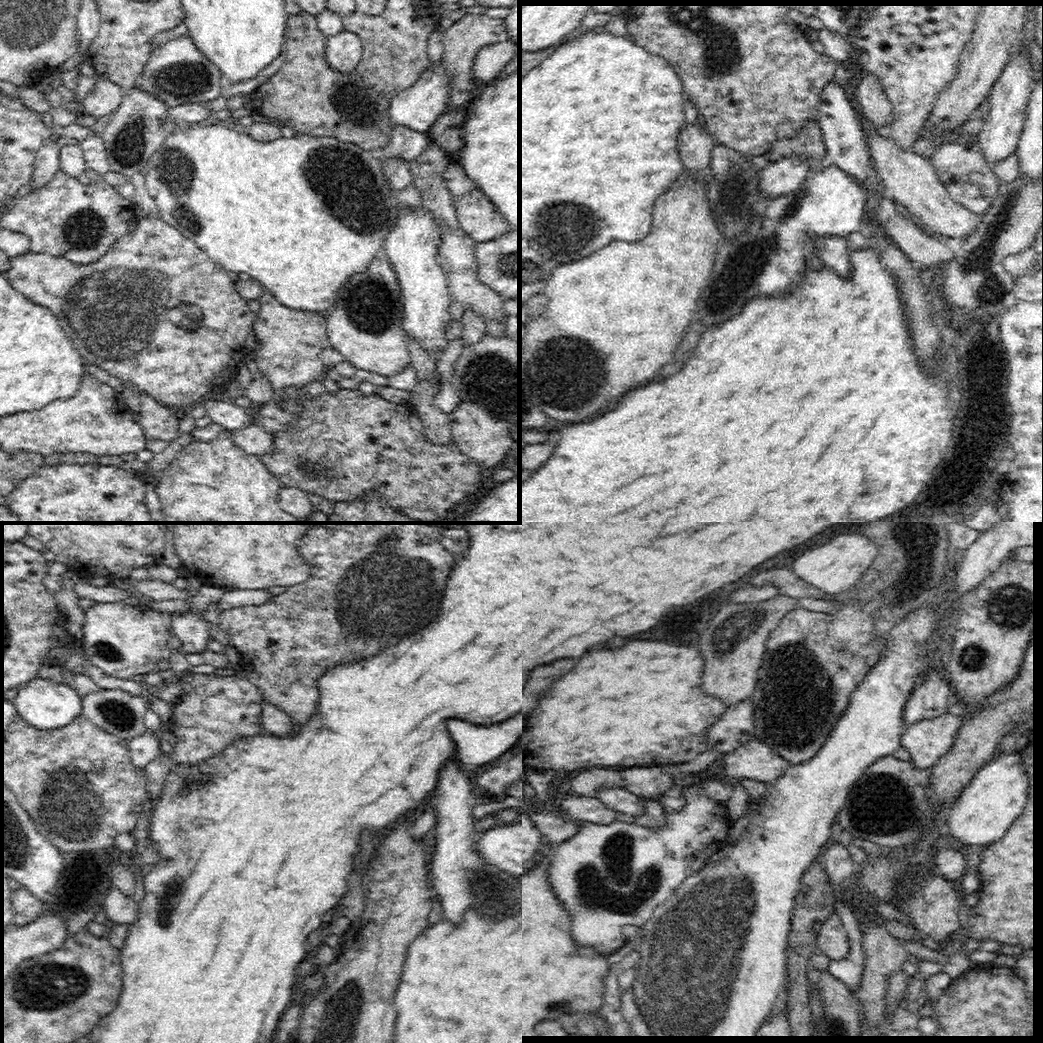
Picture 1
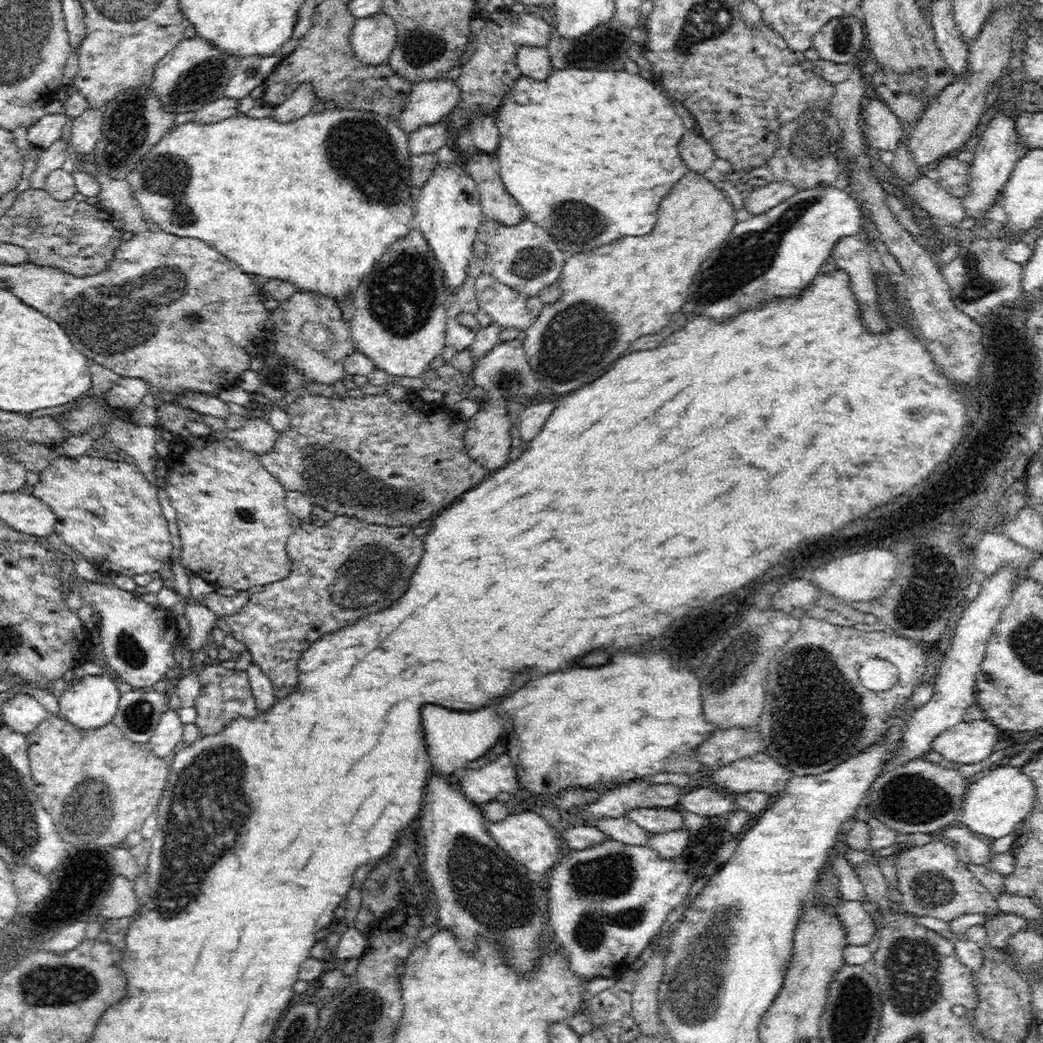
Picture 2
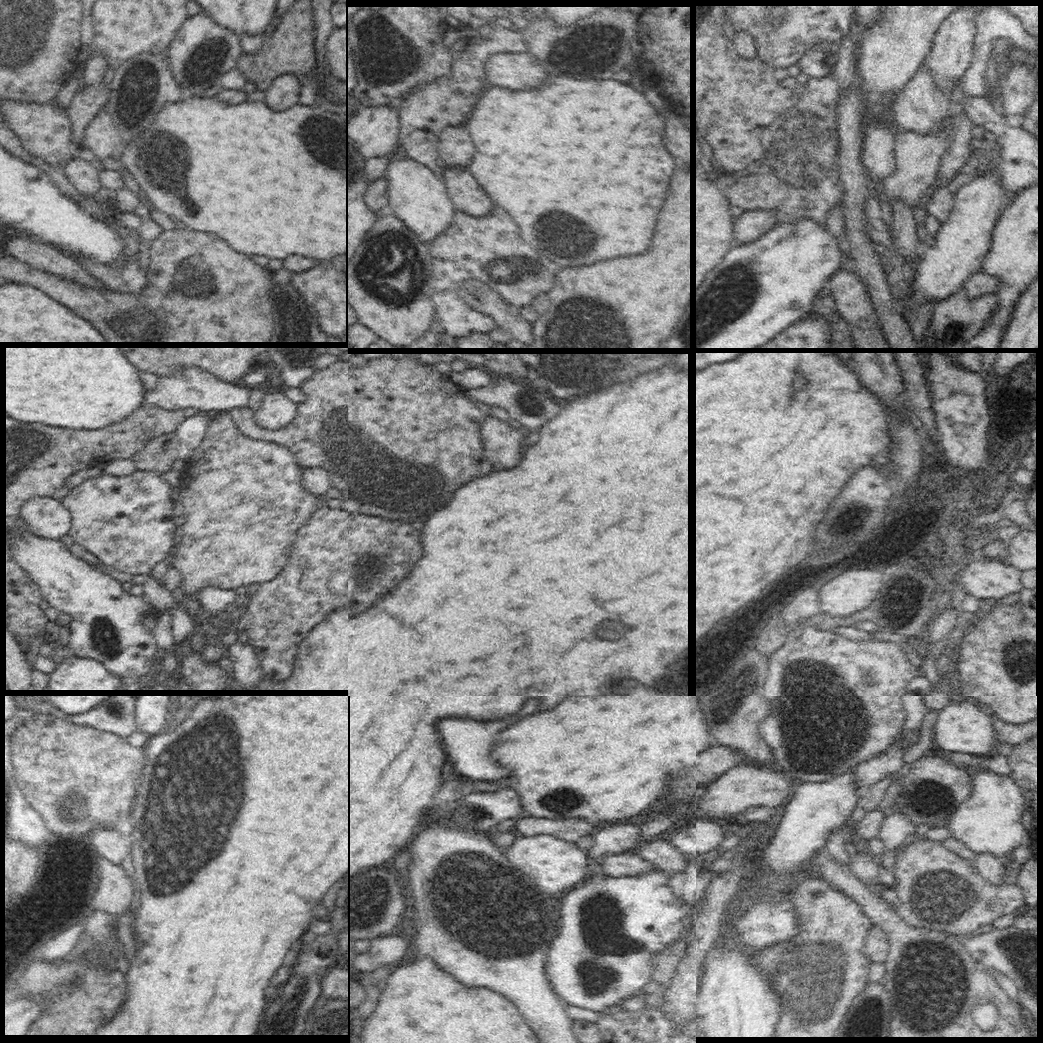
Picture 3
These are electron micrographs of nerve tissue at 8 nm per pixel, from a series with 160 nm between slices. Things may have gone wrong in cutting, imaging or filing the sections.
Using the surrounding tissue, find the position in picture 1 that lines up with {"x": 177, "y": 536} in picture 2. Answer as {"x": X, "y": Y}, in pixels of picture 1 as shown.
{"x": 168, "y": 539}

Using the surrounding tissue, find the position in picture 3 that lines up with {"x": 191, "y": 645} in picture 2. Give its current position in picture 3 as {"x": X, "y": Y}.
{"x": 176, "y": 642}

